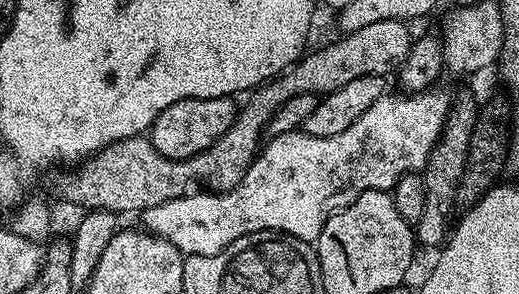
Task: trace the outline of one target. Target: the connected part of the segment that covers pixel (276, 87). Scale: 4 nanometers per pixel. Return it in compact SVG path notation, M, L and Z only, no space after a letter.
M400 20L372 22L372 26L339 35L339 40L315 52L307 51L302 59L290 65L282 75L253 89L245 97L246 105L243 103L239 107L238 115L226 133L211 148L192 158L170 160L160 154L160 150L156 150L156 146L152 146L145 135L124 138L120 142L112 142L102 151L81 161L73 170L67 171L70 173L59 182L58 188L68 203L79 204L82 210L103 208L105 212L119 214L140 214L152 206L160 206L160 202L193 193L199 186L213 193L231 192L250 169L254 157L259 155L264 140L262 132L264 136L276 110L280 110L288 98L296 94L312 94L321 98L340 90L340 86L356 78L386 78L389 72L390 75L397 73L412 47L412 35L406 28L409 27Z

